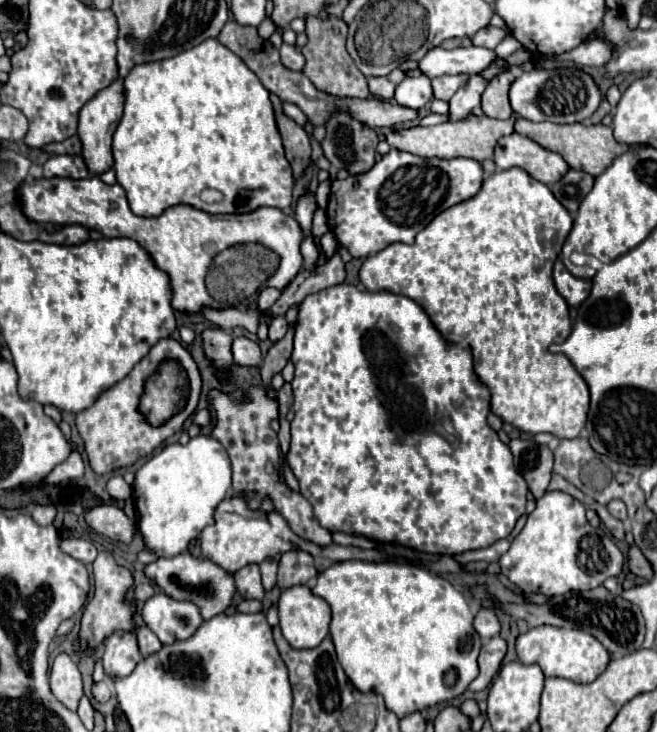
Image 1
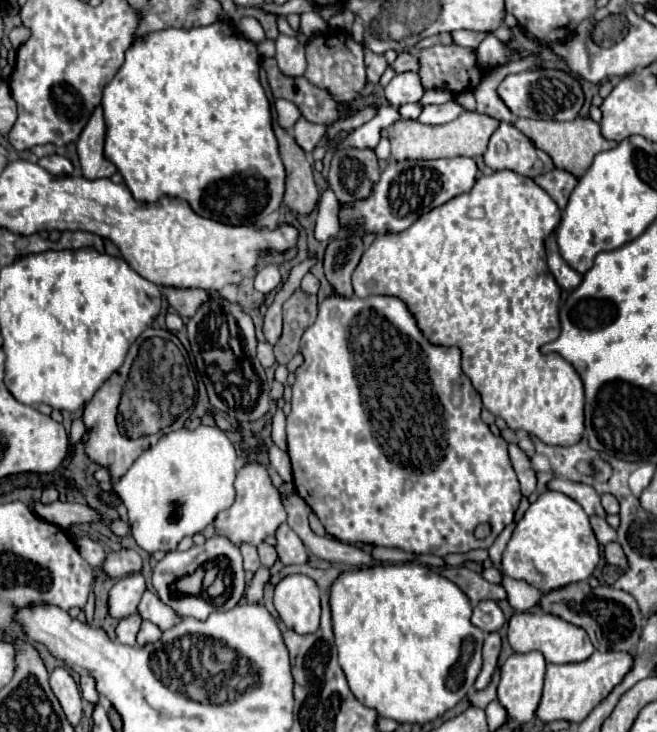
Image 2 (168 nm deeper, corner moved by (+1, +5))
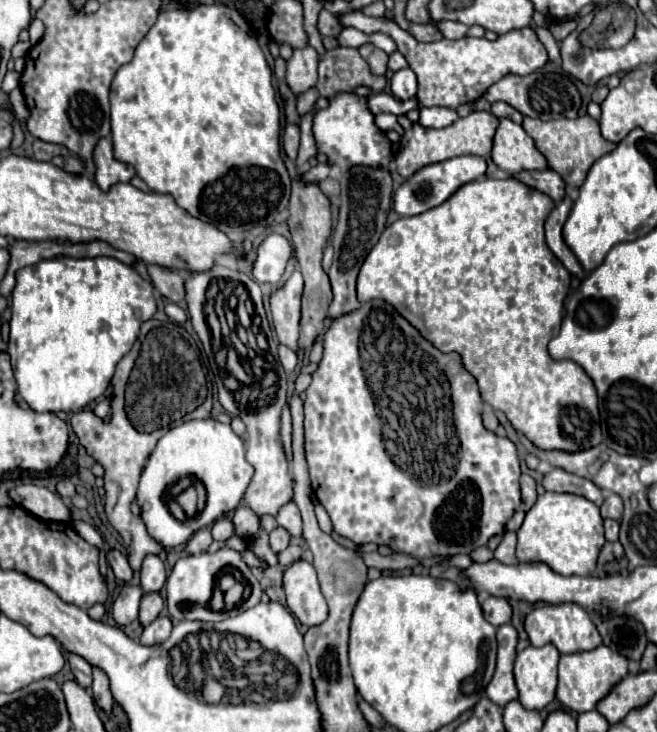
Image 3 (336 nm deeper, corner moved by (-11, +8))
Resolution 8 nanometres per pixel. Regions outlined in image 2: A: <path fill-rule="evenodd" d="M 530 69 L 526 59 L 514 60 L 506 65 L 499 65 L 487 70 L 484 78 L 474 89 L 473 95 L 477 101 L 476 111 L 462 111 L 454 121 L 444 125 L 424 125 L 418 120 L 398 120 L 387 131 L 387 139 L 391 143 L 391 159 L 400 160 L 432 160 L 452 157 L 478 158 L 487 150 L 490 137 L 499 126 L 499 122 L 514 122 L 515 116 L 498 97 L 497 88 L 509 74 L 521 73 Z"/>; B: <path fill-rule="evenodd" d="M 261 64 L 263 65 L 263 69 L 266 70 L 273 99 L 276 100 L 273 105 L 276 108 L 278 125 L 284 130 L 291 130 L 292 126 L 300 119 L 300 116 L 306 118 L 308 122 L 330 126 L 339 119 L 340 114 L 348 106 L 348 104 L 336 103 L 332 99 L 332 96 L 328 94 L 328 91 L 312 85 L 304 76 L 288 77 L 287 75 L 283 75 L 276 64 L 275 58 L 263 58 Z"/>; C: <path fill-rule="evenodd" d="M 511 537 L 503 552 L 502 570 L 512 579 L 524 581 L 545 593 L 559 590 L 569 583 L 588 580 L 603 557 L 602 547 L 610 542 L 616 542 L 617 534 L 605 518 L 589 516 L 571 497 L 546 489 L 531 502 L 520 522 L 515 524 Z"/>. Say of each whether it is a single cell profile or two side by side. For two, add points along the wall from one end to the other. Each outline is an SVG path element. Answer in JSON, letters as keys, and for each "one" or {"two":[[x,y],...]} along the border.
{"A":{"two":[[476,111],[487,114],[499,121]]},"B":{"two":[[276,100],[278,98],[287,99],[298,109],[301,115]]},"C":{"two":[[589,516],[589,523],[595,539],[602,546]]}}

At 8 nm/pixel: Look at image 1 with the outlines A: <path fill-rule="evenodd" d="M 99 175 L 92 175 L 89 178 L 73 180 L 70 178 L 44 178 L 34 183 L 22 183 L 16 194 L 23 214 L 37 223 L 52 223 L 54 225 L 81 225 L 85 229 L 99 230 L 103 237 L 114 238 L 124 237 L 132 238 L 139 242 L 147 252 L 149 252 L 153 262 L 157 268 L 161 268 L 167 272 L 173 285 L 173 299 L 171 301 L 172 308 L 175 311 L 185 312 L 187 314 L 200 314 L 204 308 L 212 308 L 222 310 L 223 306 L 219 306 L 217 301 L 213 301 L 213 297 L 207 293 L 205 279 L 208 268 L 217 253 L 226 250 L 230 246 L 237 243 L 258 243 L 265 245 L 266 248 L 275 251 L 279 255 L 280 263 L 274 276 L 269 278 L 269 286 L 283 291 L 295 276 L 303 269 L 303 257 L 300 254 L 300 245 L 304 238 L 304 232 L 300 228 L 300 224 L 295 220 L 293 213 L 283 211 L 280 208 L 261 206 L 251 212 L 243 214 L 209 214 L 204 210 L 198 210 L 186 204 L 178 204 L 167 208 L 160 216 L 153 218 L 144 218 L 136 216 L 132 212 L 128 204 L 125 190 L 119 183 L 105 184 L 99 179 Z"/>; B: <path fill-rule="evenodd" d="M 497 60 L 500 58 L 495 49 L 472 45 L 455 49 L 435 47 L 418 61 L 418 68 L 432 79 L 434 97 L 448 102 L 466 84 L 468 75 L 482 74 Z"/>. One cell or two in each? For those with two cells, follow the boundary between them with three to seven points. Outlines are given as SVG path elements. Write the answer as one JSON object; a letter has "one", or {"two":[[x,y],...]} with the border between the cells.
{"A":"one","B":{"two":[[466,76],[463,74],[443,74],[432,79]]}}

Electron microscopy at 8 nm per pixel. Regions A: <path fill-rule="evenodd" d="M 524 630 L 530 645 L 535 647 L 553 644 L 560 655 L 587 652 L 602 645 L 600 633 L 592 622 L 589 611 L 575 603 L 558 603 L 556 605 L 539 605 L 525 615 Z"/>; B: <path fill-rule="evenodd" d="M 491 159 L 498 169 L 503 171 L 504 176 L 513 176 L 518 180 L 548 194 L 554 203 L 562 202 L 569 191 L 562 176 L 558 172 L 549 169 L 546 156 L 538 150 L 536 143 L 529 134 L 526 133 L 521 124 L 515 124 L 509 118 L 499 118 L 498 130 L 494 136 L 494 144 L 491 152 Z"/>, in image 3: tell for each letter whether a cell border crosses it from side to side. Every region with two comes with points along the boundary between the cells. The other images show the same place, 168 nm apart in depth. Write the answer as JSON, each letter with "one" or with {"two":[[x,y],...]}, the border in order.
{"A":"one","B":{"two":[[549,169],[524,170],[518,172],[515,176]]}}

